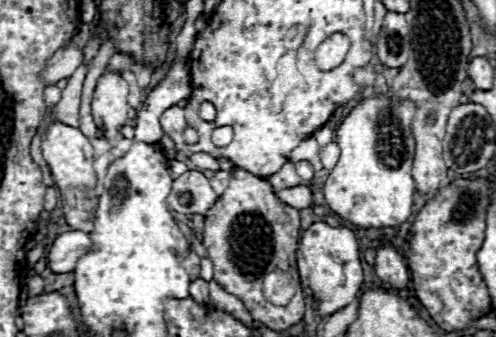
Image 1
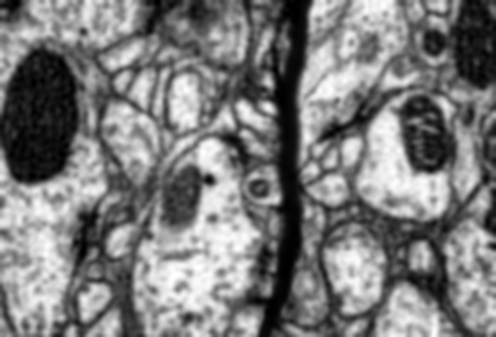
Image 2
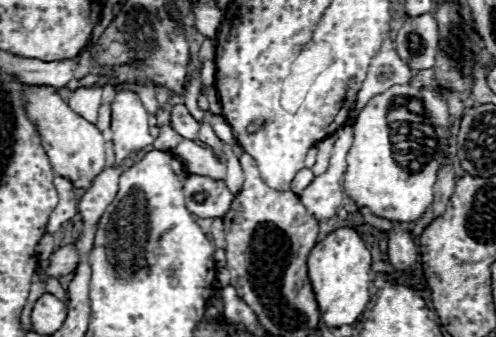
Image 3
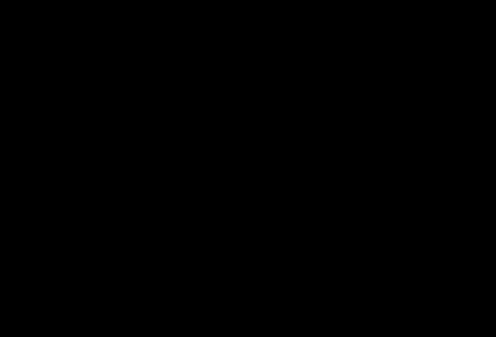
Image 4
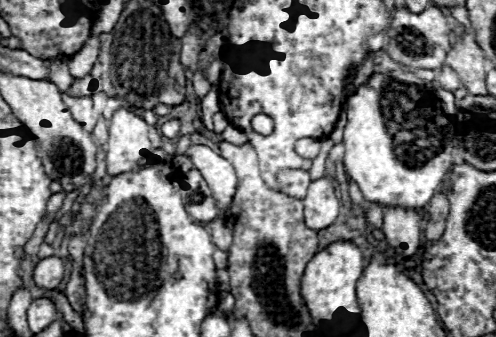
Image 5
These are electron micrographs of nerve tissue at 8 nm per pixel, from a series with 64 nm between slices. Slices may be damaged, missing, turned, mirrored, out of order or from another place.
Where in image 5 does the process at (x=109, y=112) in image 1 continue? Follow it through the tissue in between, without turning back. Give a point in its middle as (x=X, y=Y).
(x=129, y=140)

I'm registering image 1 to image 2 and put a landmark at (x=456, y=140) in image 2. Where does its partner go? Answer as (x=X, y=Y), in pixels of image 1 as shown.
(x=419, y=137)

